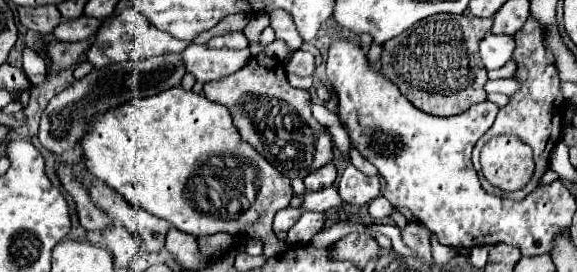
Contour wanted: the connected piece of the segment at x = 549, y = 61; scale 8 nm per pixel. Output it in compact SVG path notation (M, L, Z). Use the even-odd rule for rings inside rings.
M529 17L529 21L523 25L523 29L519 33L515 33L513 37L515 37L515 43L517 43L515 53L513 53L513 59L517 61L517 73L515 73L515 77L521 81L521 91L517 91L509 99L509 105L505 105L503 109L499 109L499 115L497 115L493 127L477 141L477 145L473 149L473 165L475 165L475 171L477 171L483 189L490 194L501 194L504 198L522 200L525 199L527 193L531 193L539 185L539 179L541 179L541 175L545 173L545 169L549 165L549 123L553 121L553 103L555 103L557 97L561 97L561 93L559 93L559 83L561 81L557 77L557 71L555 71L555 65L553 65L553 57L549 57L549 53L545 51L545 45L543 45L543 29L541 29L541 25L537 25L537 21L533 21ZM497 135L513 135L513 137L517 137L519 141L523 141L525 145L529 145L533 149L535 173L531 177L531 181L521 191L501 193L499 189L492 187L481 171L479 153L481 153L483 145L491 137L497 137Z

